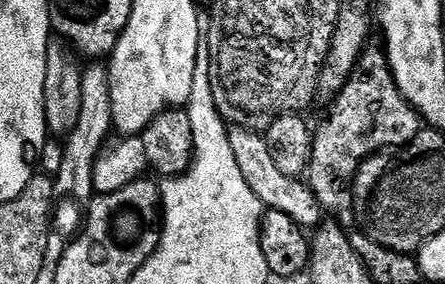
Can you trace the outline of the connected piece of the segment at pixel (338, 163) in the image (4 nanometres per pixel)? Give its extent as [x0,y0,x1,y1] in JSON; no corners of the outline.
[306,47,422,218]

